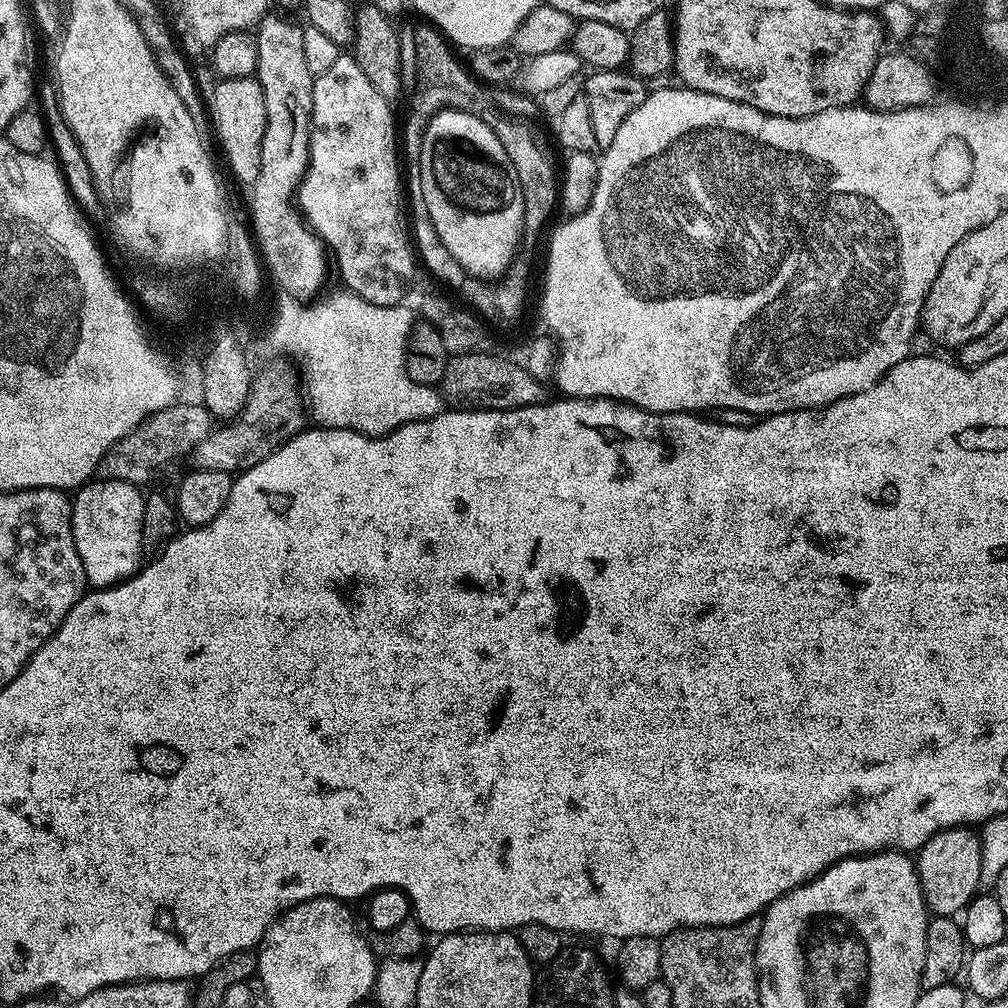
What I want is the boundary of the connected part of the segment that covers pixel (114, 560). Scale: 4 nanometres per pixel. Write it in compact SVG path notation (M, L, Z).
M93 479L75 493L72 500L72 533L82 558L85 581L93 589L111 588L136 575L145 555L142 542L142 514L145 493L124 480Z

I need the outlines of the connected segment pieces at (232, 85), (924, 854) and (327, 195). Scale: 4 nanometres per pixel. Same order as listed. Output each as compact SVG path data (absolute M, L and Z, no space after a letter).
M247 76L233 80L221 79L220 85L212 92L210 100L210 124L214 136L220 139L224 147L224 156L232 167L232 172L250 186L258 178L258 170L262 162L262 138L266 134L266 102L259 80Z
M971 827L944 828L918 849L915 857L916 873L924 895L924 905L932 916L955 917L963 913L977 895L982 860L979 835Z
M341 54L330 66L330 70L319 73L312 81L312 137L308 143L308 173L304 176L303 183L298 189L298 206L315 230L316 234L332 249L334 260L340 266L340 272L344 278L343 287L347 291L356 293L366 302L378 306L390 306L399 304L405 298L404 287L412 280L412 275L418 269L417 261L414 259L414 248L410 243L410 232L406 227L406 216L400 213L400 190L402 194L402 164L396 161L396 150L398 154L398 124L392 121L393 105L381 94L370 82L370 78L362 72L362 66L356 61L355 55Z

